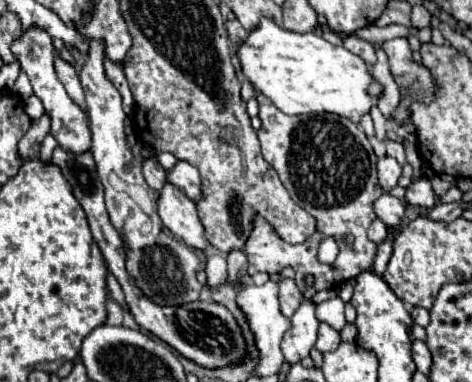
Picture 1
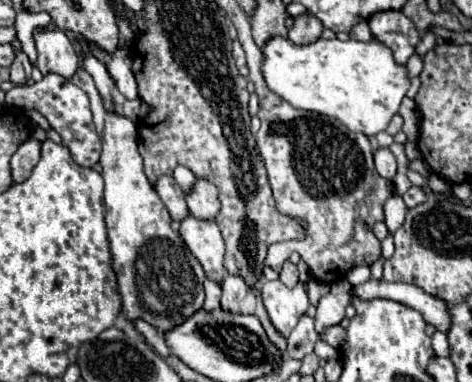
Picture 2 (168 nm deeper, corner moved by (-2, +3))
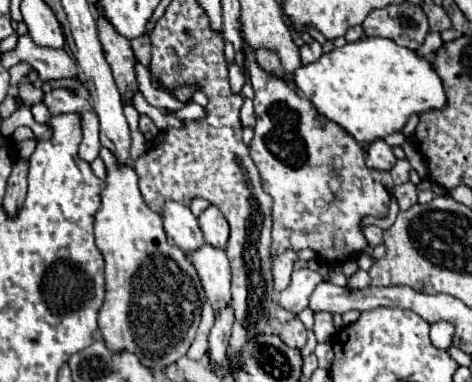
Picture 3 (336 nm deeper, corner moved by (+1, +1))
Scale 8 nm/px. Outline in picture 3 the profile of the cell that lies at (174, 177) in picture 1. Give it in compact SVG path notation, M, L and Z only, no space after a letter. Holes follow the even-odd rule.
M211 204L209 208L205 208L201 212L199 226L201 226L201 232L203 232L207 244L213 244L217 248L225 248L227 236L229 236L229 224L215 204Z

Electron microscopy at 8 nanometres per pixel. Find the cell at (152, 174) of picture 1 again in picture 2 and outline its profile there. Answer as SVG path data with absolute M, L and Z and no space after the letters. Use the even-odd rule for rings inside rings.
M160 176L160 180L156 182L156 192L158 192L160 200L164 202L164 206L168 208L172 220L182 222L190 214L184 192L180 190L180 186L176 184L176 180L172 176Z

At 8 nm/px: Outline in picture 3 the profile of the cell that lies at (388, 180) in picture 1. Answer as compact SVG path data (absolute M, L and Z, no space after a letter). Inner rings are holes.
M375 140L367 154L365 154L365 162L369 168L373 170L379 170L379 172L389 172L395 164L395 154L393 154L393 148L389 144L385 144L385 140Z

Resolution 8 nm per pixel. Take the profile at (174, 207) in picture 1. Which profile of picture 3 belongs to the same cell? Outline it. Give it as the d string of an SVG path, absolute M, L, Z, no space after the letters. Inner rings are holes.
M203 244L201 248L193 250L193 254L189 254L193 266L199 272L203 290L213 306L215 312L219 312L219 308L227 306L231 302L231 268L229 268L229 258L223 250L217 250L215 246Z

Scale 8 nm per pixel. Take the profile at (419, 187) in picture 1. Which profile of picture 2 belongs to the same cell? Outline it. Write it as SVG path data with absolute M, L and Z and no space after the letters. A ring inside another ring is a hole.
M410 186L402 198L404 198L408 208L414 208L414 206L418 206L418 204L422 204L426 200L426 194L418 186Z

